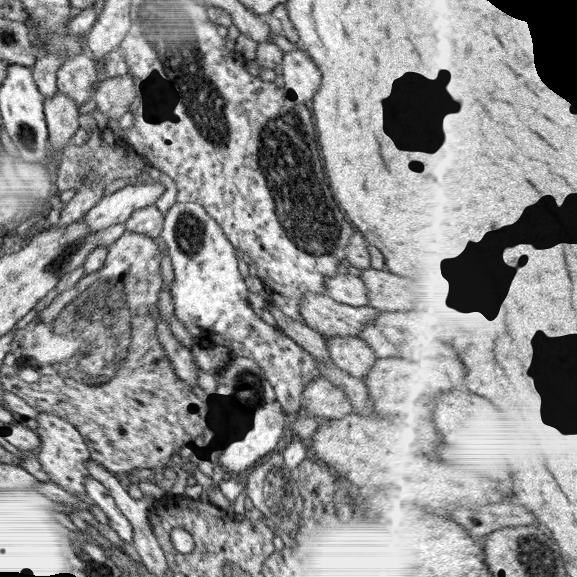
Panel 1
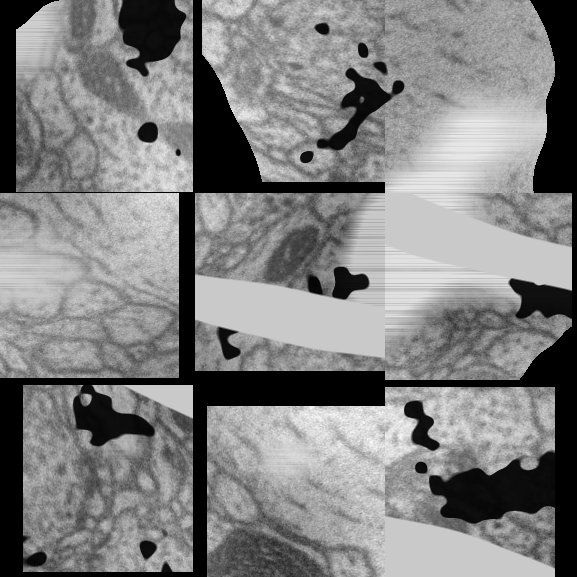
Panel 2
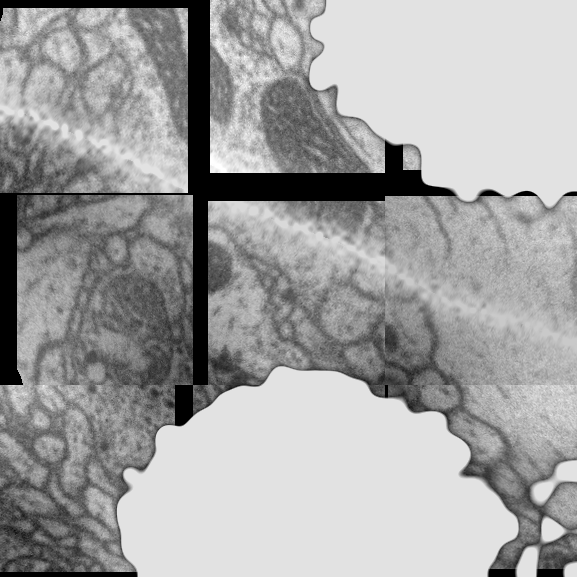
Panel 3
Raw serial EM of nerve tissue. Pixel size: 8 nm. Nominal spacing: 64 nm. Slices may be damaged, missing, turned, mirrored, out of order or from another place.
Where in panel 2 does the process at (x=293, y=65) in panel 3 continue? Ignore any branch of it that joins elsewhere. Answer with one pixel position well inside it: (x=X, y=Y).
(x=237, y=503)

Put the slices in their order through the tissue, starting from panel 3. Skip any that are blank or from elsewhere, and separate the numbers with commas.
3, 1, 2

